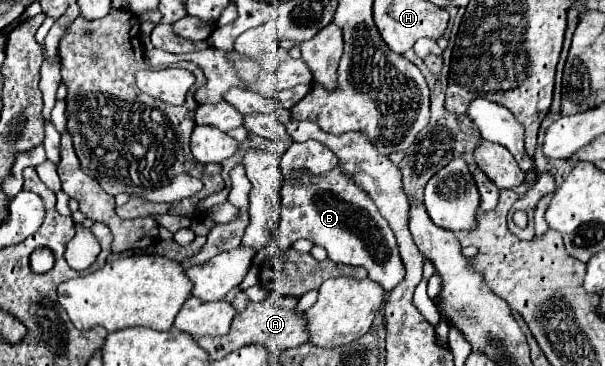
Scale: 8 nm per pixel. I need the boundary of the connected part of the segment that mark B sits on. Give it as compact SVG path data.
M338 167L328 171L328 175L294 171L290 179L284 179L280 195L282 213L279 225L266 247L262 247L262 251L258 251L254 257L256 265L290 249L292 243L299 239L310 239L314 245L322 245L328 259L334 263L364 267L368 277L380 283L386 291L394 289L404 279L404 265L400 261L398 245L388 221L380 215L368 193L362 191Z

